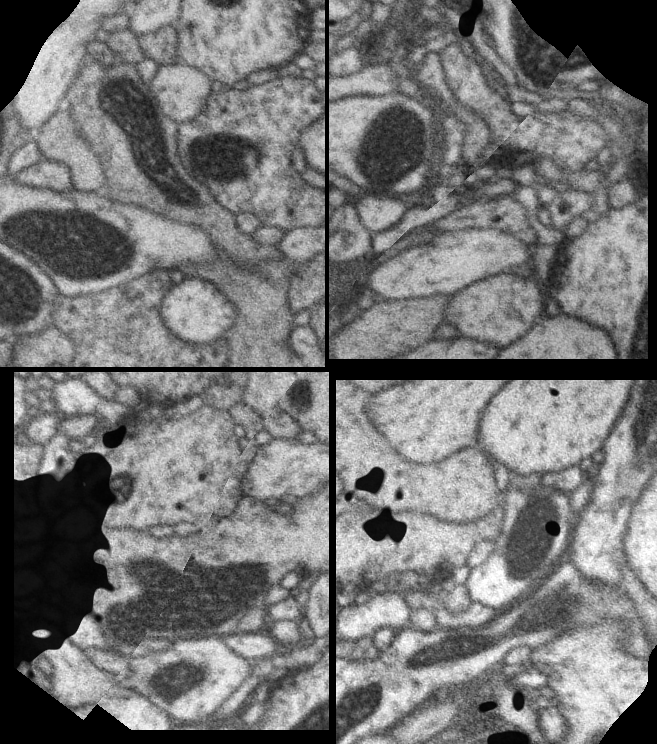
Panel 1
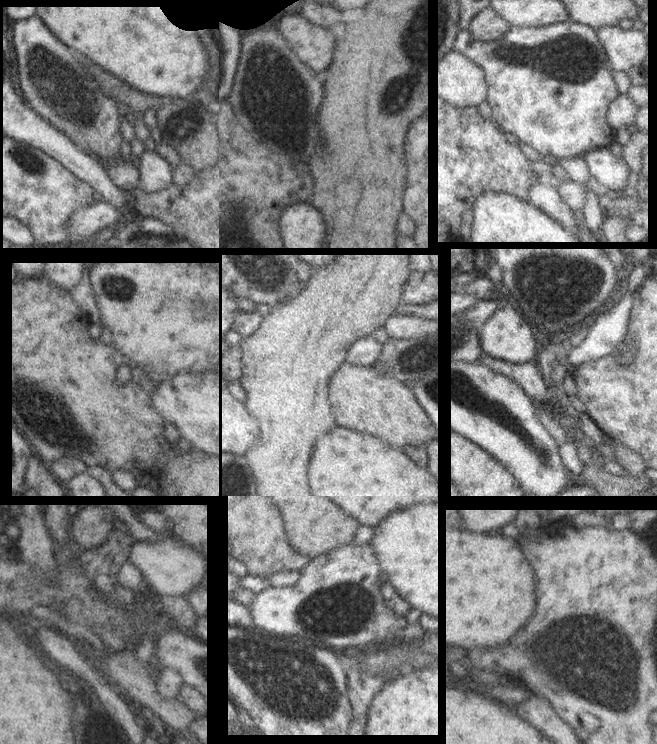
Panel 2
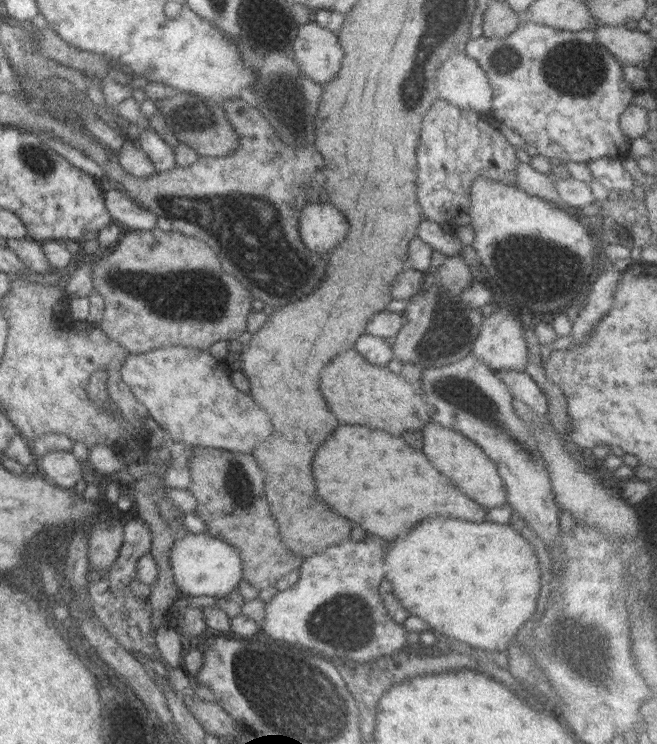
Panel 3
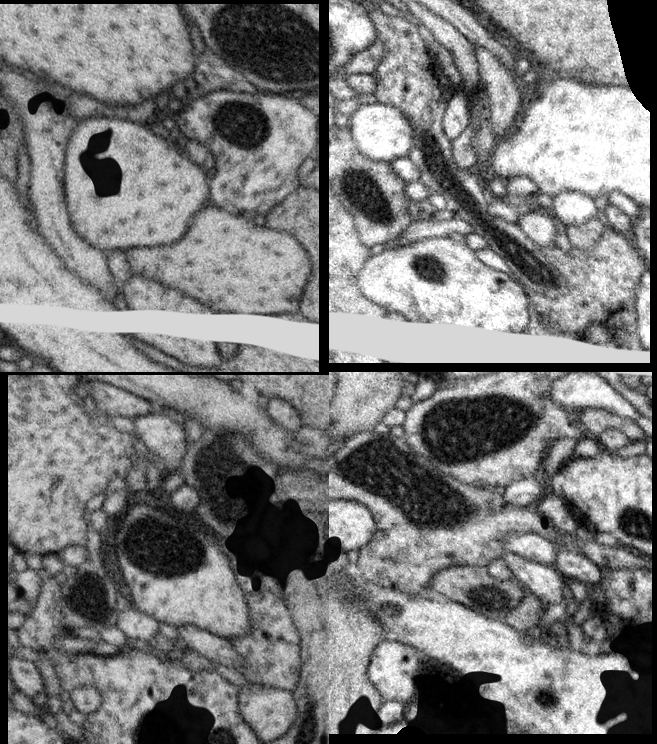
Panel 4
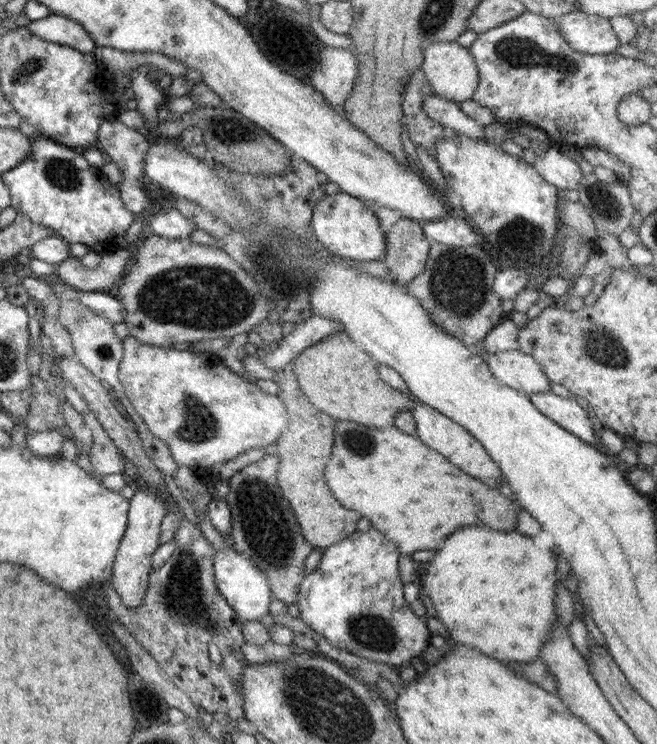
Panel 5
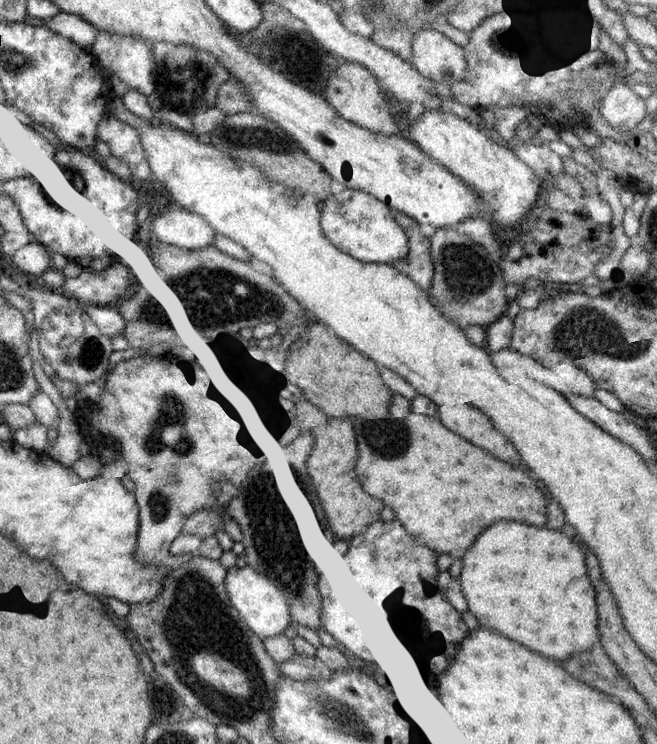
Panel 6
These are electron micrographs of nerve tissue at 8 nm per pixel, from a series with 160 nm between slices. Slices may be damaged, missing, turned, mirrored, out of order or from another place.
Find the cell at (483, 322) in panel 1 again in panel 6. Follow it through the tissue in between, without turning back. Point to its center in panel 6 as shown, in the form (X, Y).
(459, 415)

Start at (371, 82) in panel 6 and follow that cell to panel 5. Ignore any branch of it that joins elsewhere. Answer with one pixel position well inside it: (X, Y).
(336, 74)

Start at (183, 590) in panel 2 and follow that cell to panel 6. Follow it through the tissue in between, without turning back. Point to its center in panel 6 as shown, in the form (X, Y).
(264, 606)

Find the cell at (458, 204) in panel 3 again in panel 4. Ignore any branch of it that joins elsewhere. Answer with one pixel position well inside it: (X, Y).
(270, 651)

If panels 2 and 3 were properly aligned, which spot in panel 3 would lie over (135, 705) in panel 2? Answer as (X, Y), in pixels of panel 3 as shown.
(148, 696)

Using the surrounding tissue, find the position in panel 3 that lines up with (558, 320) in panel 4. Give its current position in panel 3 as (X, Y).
(91, 353)

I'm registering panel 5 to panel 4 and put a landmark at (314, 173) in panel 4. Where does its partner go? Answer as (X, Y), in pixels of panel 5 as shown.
(295, 560)

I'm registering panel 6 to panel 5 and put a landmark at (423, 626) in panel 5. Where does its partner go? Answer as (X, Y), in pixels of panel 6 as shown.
(445, 614)

